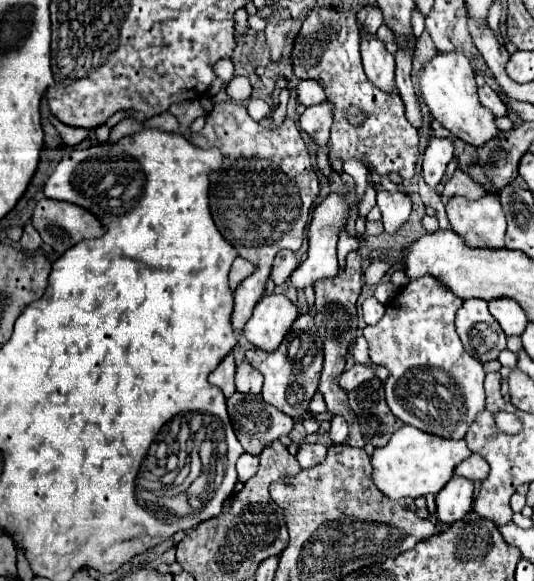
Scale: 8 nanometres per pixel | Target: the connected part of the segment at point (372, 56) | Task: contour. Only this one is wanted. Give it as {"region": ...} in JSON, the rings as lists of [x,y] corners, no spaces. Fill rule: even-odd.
{"region":[[[375,35],[361,39],[361,57],[367,79],[385,93],[395,91],[395,57]]]}

